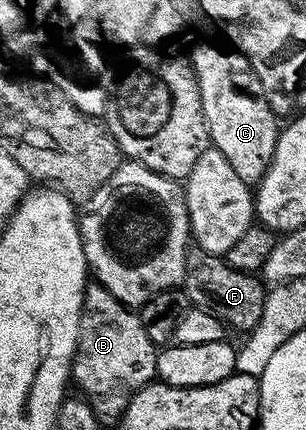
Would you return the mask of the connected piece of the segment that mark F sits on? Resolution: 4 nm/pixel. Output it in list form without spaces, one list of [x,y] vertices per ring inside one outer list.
[[[198,249],[188,250],[181,287],[187,294],[188,304],[215,315],[230,330],[232,327],[235,331],[249,333],[257,321],[261,321],[264,284],[252,272],[238,271],[237,268],[228,266],[223,257]]]

